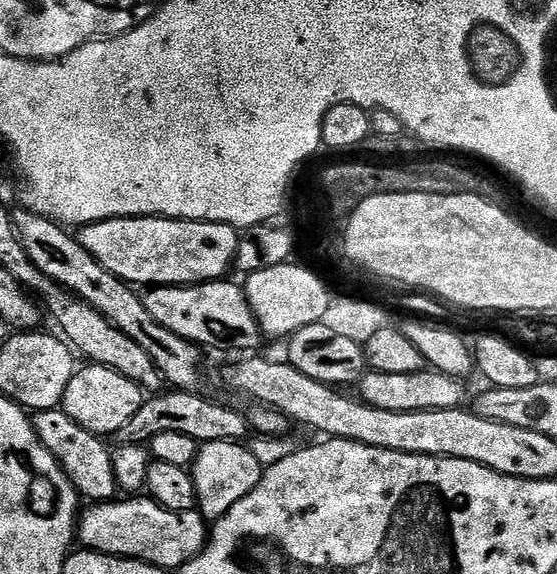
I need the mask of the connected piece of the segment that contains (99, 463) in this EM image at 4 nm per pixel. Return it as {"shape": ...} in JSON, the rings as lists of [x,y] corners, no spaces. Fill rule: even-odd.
{"shape":[[[60,407],[34,412],[31,420],[33,429],[37,432],[37,438],[43,443],[43,447],[47,447],[47,451],[51,451],[51,455],[55,455],[55,459],[63,467],[63,471],[69,476],[71,483],[77,488],[77,492],[82,498],[90,497],[88,499],[90,502],[100,503],[112,501],[118,496],[119,490],[115,471],[112,467],[112,452],[110,446],[105,446],[106,442],[102,438],[83,427],[79,427],[79,423],[75,423],[75,419],[68,417],[64,409]]]}

